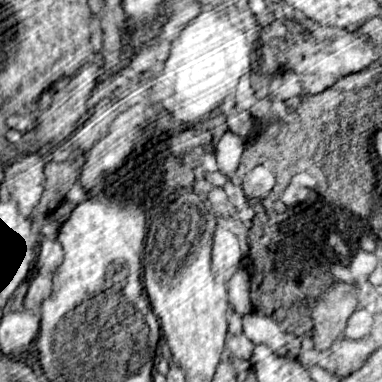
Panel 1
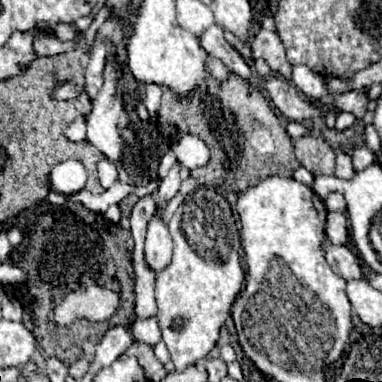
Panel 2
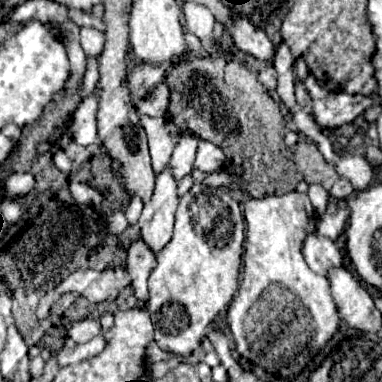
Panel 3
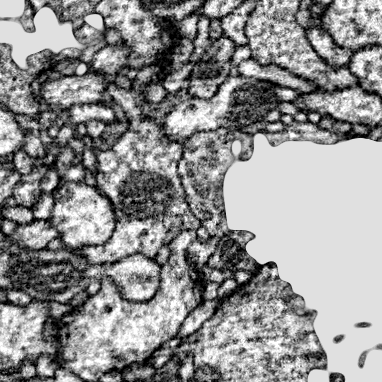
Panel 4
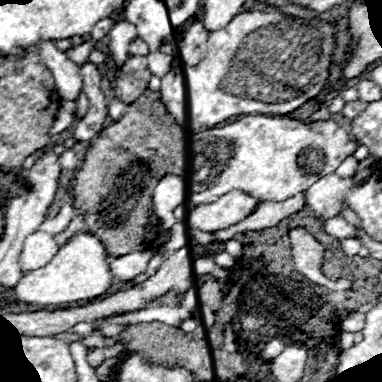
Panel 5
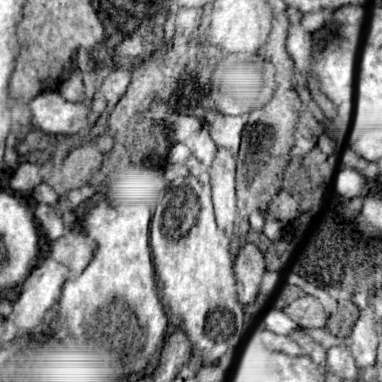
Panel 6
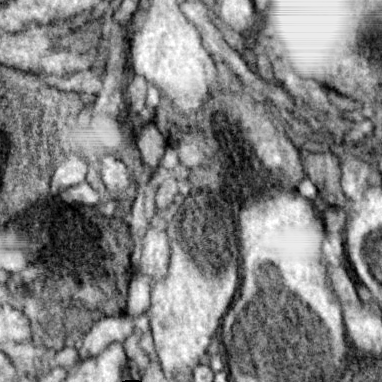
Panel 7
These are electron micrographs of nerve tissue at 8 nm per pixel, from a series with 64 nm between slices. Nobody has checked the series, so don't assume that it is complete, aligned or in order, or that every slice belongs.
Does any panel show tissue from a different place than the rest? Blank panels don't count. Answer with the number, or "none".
4

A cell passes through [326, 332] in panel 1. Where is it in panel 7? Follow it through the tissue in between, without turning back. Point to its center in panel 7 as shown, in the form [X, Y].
[34, 310]

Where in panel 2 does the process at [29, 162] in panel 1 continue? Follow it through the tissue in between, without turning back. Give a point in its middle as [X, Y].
[344, 164]

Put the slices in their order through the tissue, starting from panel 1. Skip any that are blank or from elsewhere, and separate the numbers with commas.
1, 7, 2, 5, 3, 6

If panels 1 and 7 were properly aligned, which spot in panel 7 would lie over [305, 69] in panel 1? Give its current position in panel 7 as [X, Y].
[78, 67]

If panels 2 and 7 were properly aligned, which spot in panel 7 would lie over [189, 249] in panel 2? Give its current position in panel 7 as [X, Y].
[189, 250]

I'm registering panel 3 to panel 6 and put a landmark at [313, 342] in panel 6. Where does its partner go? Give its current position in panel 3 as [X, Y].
[55, 351]

